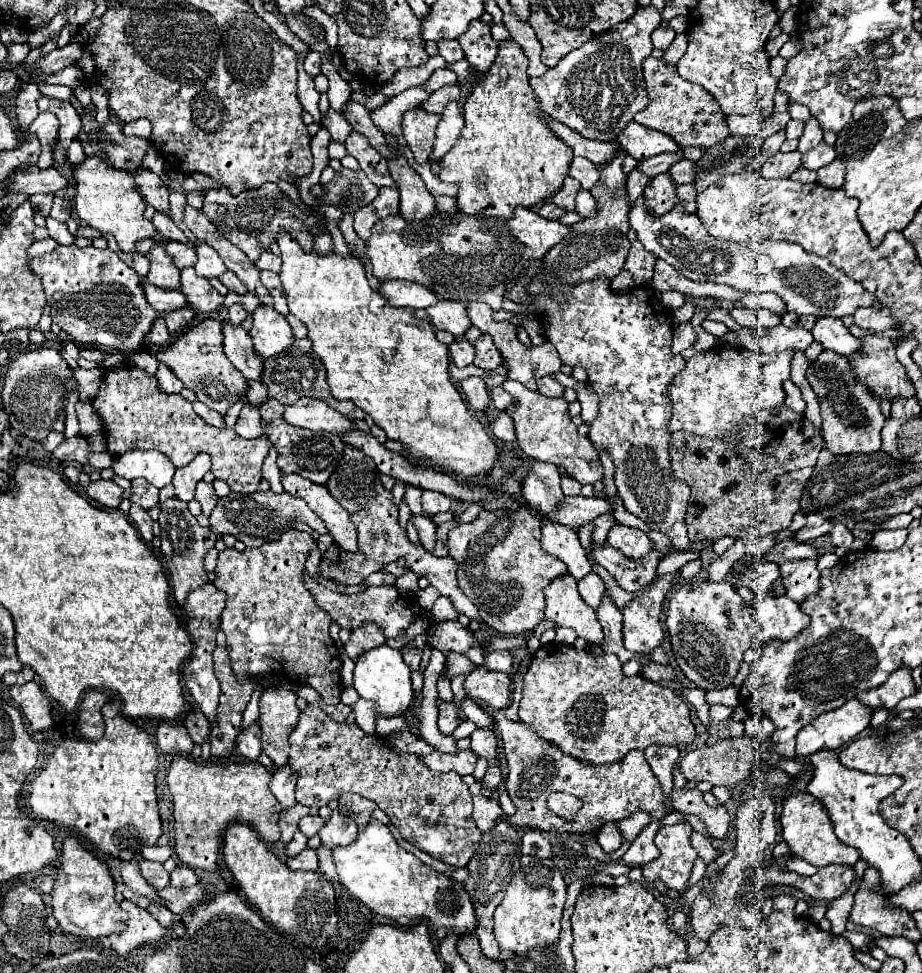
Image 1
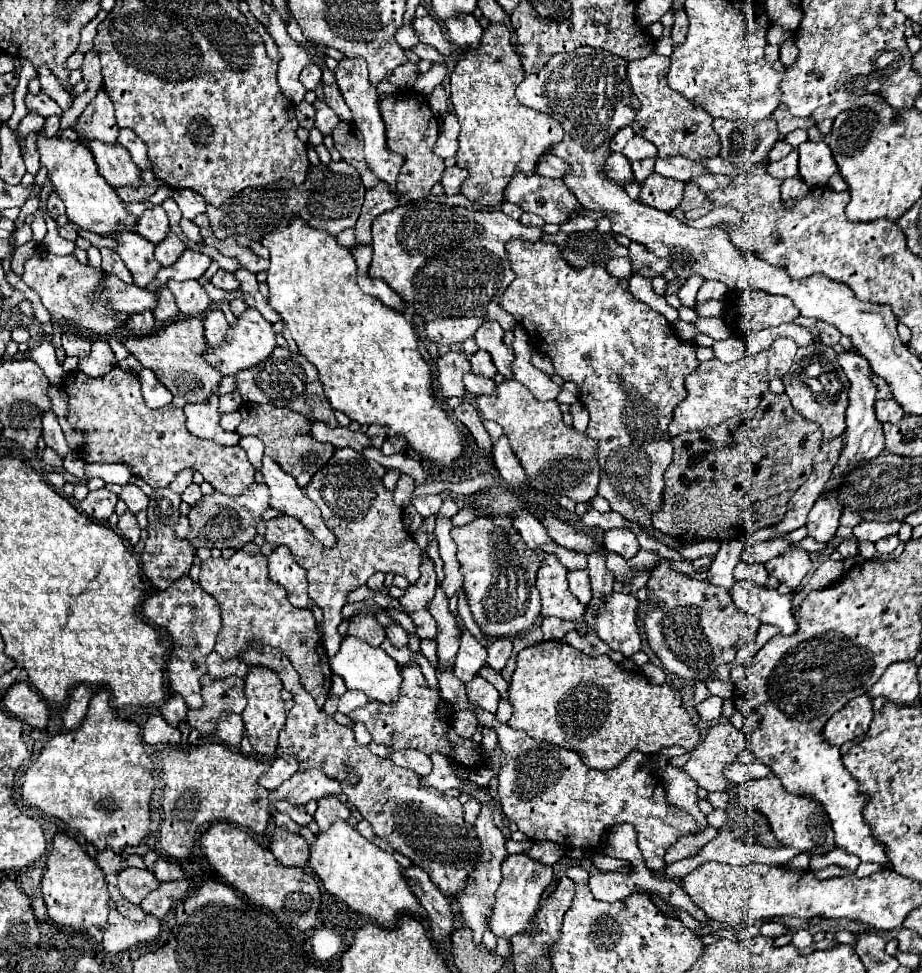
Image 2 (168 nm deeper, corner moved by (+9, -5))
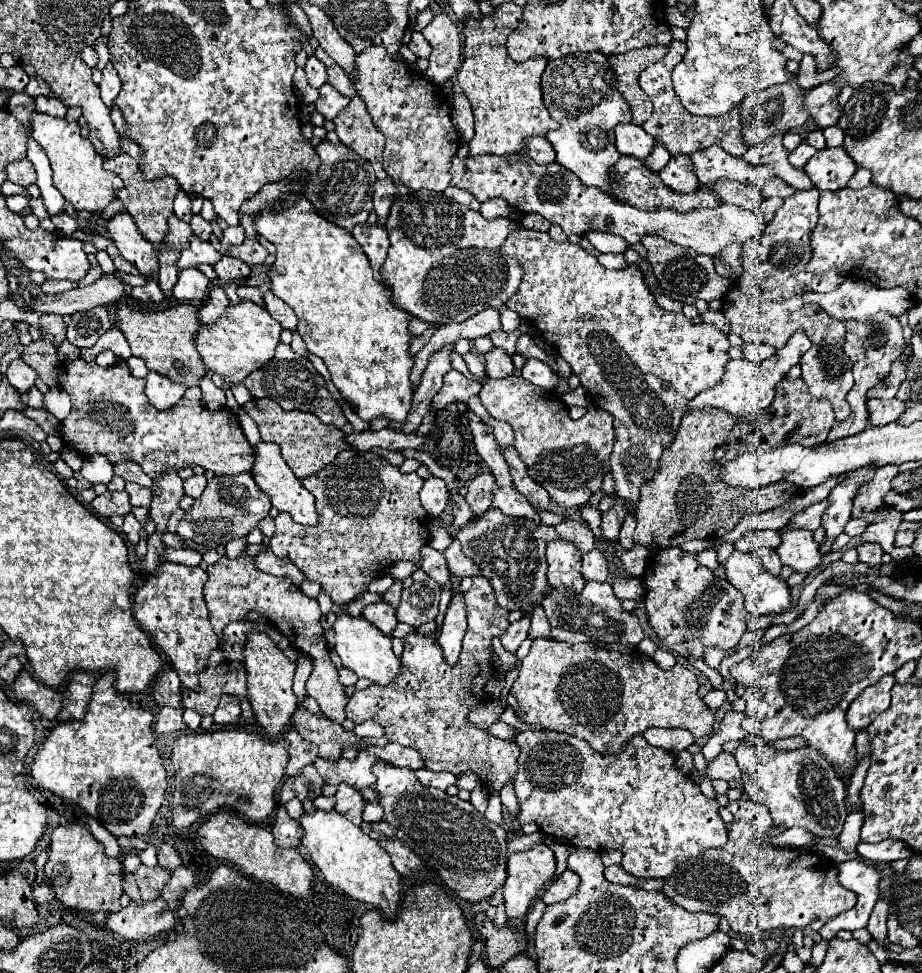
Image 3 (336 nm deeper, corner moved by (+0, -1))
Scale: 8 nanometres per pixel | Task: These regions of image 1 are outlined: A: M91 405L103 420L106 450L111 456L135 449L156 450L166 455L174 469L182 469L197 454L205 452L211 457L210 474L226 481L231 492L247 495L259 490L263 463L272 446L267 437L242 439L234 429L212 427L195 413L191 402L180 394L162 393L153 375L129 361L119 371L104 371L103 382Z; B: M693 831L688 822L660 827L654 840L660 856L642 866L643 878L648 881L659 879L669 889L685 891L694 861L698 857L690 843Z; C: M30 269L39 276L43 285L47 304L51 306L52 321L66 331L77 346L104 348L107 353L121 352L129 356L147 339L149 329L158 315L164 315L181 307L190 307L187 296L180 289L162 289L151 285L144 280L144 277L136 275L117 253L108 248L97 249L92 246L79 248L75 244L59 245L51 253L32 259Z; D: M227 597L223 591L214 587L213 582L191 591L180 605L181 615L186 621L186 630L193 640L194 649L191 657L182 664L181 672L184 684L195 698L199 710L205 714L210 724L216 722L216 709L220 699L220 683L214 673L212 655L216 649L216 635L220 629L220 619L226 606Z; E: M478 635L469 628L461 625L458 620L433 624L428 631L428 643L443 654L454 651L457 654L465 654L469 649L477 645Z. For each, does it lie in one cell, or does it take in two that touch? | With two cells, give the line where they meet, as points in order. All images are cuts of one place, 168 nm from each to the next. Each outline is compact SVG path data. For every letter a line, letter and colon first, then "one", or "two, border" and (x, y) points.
A: one
B: one
C: two, border (144, 280), (141, 284), (144, 298), (158, 314)
D: one
E: one

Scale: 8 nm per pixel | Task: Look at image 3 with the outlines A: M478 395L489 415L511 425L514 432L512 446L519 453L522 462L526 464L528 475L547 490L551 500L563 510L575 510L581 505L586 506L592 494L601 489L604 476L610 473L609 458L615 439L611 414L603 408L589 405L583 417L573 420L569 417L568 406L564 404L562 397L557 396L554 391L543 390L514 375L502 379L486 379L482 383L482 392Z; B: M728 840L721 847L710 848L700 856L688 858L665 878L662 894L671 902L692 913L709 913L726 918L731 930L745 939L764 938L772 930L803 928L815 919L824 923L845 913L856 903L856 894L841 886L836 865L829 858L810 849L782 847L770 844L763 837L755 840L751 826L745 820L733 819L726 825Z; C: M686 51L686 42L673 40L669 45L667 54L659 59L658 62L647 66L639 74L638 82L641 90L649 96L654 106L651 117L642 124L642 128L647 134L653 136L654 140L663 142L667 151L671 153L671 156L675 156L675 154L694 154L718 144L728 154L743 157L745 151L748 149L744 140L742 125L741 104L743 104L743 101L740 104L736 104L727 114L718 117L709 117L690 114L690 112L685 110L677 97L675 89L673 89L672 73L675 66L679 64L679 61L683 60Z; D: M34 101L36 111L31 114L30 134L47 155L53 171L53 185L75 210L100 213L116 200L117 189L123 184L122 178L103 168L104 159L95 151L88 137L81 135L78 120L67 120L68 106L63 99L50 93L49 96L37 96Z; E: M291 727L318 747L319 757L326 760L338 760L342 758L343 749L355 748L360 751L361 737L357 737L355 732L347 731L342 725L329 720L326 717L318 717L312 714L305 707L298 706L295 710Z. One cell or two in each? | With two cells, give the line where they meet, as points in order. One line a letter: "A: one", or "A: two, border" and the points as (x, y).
A: one
B: one
C: one
D: two, border (36, 111), (48, 113), (56, 117), (65, 117)
E: one

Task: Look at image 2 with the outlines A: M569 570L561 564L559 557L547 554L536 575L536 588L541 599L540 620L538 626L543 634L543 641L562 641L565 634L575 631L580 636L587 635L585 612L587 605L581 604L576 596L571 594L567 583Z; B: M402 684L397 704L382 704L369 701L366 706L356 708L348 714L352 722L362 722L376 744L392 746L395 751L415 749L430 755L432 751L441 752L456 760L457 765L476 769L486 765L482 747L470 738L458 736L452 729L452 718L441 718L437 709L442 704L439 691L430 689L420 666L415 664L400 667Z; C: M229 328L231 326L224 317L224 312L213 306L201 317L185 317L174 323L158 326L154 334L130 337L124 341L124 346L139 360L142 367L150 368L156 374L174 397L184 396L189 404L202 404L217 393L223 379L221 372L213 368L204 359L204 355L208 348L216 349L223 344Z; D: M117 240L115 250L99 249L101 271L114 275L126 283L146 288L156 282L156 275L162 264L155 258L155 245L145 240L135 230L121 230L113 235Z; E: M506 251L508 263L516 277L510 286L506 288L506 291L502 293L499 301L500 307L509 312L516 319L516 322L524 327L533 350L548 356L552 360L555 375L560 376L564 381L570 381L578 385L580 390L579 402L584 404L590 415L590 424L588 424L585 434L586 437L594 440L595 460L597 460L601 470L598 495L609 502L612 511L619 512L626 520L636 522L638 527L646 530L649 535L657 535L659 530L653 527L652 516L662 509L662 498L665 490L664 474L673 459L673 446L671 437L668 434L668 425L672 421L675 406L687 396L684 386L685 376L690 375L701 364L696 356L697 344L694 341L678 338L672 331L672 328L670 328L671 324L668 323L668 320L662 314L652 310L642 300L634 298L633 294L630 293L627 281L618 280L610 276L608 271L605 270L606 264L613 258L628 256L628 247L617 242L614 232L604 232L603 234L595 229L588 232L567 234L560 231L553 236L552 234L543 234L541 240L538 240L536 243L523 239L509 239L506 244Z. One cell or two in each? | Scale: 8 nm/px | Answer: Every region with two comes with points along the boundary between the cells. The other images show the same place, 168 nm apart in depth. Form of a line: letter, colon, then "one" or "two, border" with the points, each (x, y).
A: two, border (540, 618), (554, 616), (566, 620), (574, 625), (575, 630)
B: one
C: two, border (202, 316), (203, 336), (209, 347)
D: two, border (115, 250), (127, 267), (133, 282)
E: two, border (541, 240), (553, 243), (560, 250), (560, 255), (574, 268), (590, 265), (604, 267)

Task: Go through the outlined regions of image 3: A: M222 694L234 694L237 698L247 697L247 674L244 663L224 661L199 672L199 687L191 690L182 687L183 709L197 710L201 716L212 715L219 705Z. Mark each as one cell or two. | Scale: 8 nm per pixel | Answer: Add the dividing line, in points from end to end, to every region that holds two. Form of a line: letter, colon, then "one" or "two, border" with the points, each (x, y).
A: one

